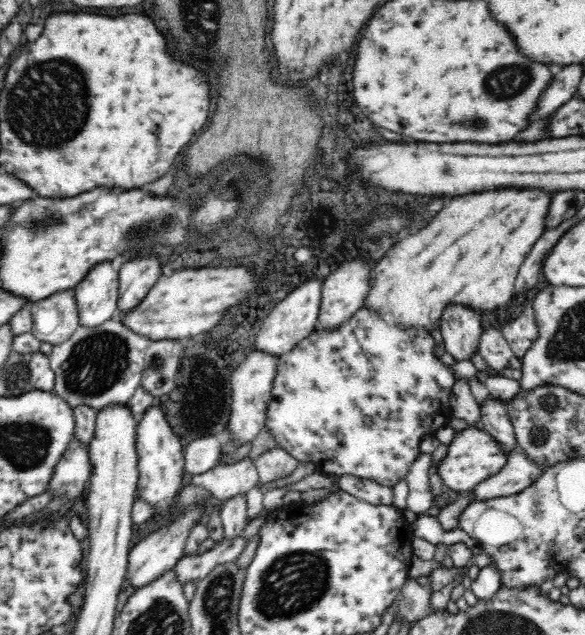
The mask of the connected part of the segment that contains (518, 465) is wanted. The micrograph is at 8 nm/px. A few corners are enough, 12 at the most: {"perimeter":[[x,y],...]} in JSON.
{"perimeter":[[516,448],[468,503],[517,494],[544,471]]}

